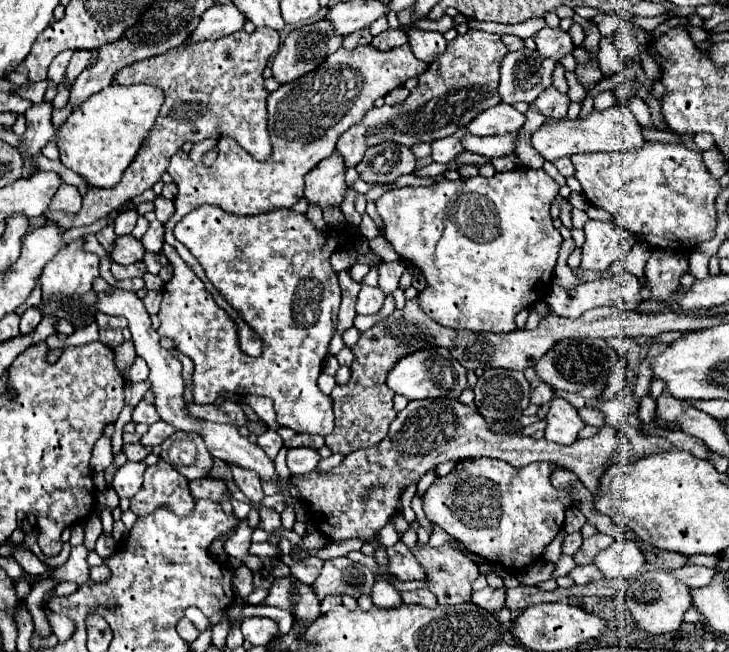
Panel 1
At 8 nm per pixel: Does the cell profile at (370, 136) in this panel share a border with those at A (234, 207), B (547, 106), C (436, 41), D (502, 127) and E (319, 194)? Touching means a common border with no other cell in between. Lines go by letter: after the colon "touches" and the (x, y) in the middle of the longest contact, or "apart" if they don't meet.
A: touches (351, 126)
B: apart
C: touches (441, 54)
D: touches (481, 113)
E: touches (342, 158)

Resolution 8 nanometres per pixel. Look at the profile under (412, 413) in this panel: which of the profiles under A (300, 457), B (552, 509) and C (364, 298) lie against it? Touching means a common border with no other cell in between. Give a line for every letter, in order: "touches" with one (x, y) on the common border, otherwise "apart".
A: touches (302, 473)
B: touches (511, 463)
C: apart

